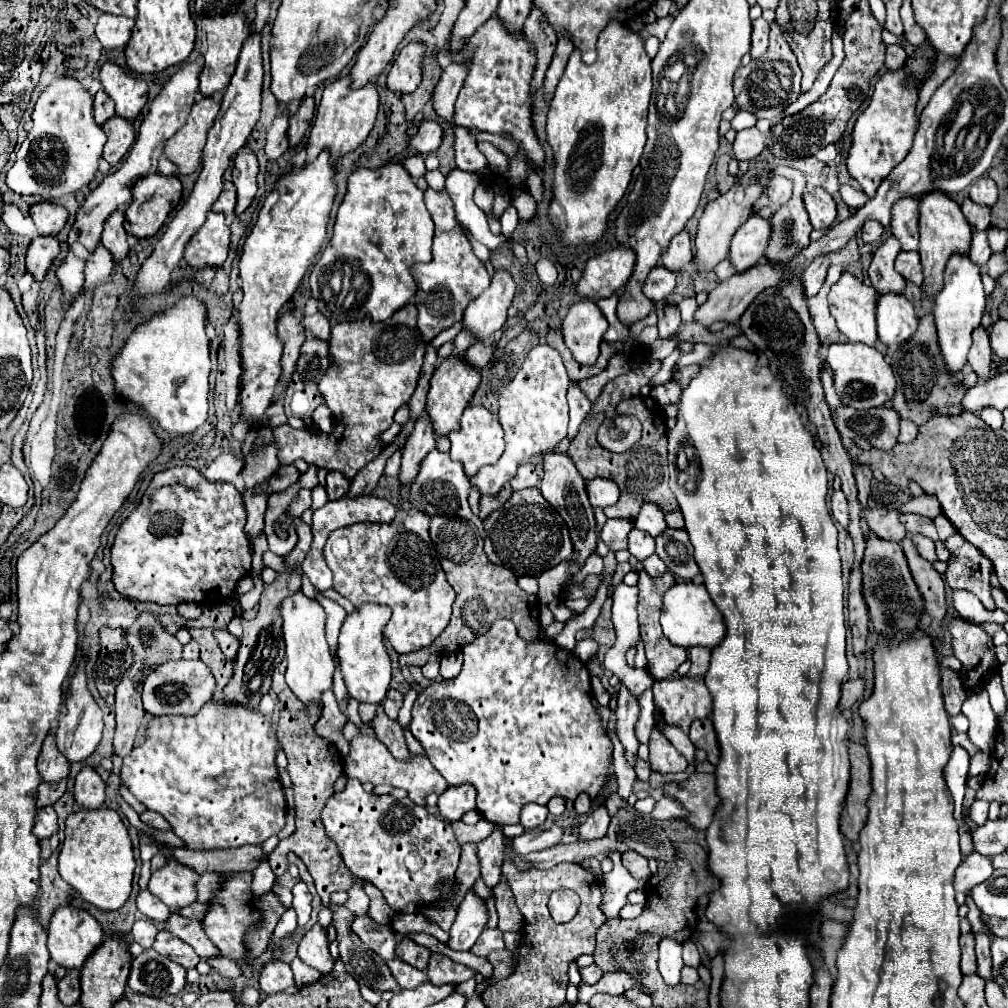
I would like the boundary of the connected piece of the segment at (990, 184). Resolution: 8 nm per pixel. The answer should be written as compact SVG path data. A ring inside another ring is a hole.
M989 176L975 180L969 190L969 198L977 204L983 204L983 206L993 206L997 202L997 194L999 194L997 184Z

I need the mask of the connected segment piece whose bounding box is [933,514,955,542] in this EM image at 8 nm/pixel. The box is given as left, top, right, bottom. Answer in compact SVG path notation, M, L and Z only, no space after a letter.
M939 514L935 520L935 526L937 526L937 532L939 532L939 538L945 542L945 536L951 536L953 532L955 532L955 528L953 528L953 524L949 524L949 520L943 516L943 514Z

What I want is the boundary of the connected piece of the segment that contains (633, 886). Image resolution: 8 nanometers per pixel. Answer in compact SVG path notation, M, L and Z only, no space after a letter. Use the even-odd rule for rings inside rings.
M613 852L609 857L613 860L613 870L609 874L603 874L603 902L601 910L607 918L617 918L619 910L625 906L625 896L633 890L645 890L647 880L637 880L629 876L629 870L621 864L619 852Z

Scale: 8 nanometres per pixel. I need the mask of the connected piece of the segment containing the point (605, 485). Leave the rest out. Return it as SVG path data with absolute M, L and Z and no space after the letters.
M595 478L595 480L589 480L587 484L587 496L593 508L607 508L607 506L617 504L619 488L613 480Z

